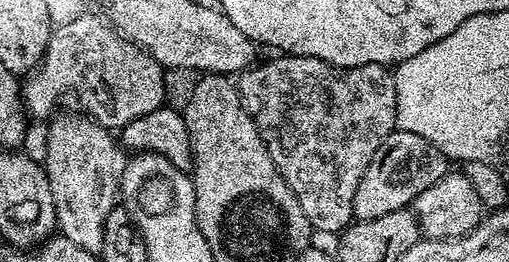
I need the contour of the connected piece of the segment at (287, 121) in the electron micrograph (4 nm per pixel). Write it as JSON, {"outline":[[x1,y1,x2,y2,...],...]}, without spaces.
{"outline":[[278,54,275,57,275,60,266,60,263,64,261,62,255,63,241,73,236,80,238,93,242,96,243,104,254,117,256,126,260,130,260,138,266,144,272,162,276,162,284,182,288,182,288,186,292,190,292,194,296,194,300,206,304,206,304,214,308,214,311,229,318,231,319,228,322,232,341,233,349,228,354,220,356,186,360,186,360,178,364,178,364,170,368,170,368,162,372,162,376,150,384,142,386,135,395,131,396,128,396,82,394,81,393,71,385,64,365,64,355,68,337,68,335,64,329,64,320,58,312,58,311,56]]}

